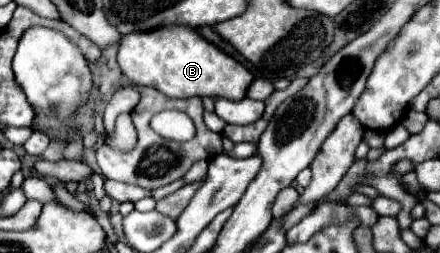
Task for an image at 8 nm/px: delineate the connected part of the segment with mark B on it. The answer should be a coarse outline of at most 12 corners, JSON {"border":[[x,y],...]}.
{"border":[[189,26],[131,32],[119,68],[169,98],[243,100],[255,76]]}

